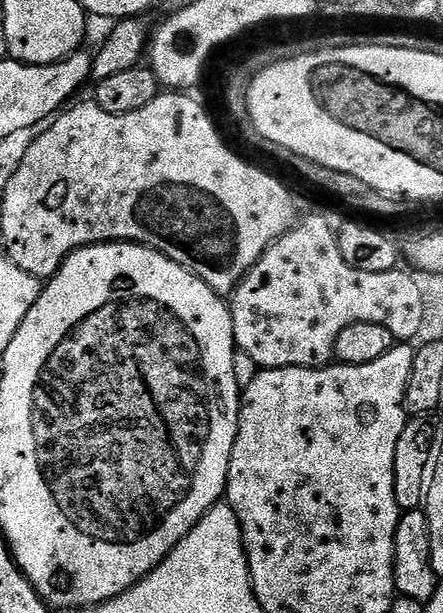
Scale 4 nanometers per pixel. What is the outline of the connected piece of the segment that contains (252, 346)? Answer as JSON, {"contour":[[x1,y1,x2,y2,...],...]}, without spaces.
{"contour":[[311,214,308,218,300,217,291,229,284,232,284,234,267,249,261,256,261,260,257,260,257,264,253,264,251,271,239,281,239,286,236,288,235,293,230,295,229,305,231,308,231,319,233,320,233,332,235,333,235,345,237,349,241,352,245,352,245,356,250,356,250,358,255,361,256,367,264,370,289,368,290,366,313,368,314,370,321,369,334,359,337,336,341,336,342,330,349,328,349,324,361,324,362,322,381,324,393,332,393,336,396,340,418,339,419,333,421,332,421,319,425,313,425,307,421,304,421,291,417,289,414,277,412,277,410,273,407,275,406,272,403,271,403,268,396,268,389,272,361,272,361,268,353,268,349,264,345,264,345,256,341,256,339,235,336,227,334,225,331,227,319,214]]}

